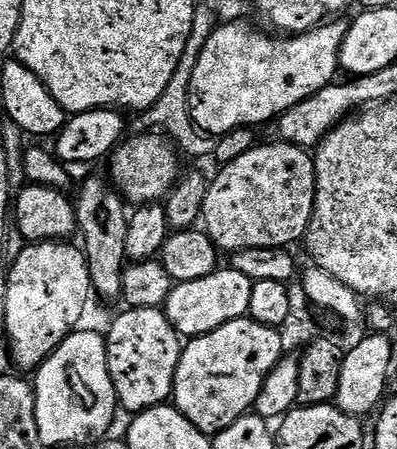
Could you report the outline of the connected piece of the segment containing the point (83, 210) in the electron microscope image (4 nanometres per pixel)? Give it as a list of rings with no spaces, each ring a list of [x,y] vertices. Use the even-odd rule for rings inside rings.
[[[106,179],[87,180],[79,188],[79,197],[74,197],[75,223],[78,235],[83,235],[81,247],[87,255],[87,274],[90,287],[107,300],[118,301],[122,297],[121,278],[128,263],[125,250],[125,234],[129,208],[122,196]]]

